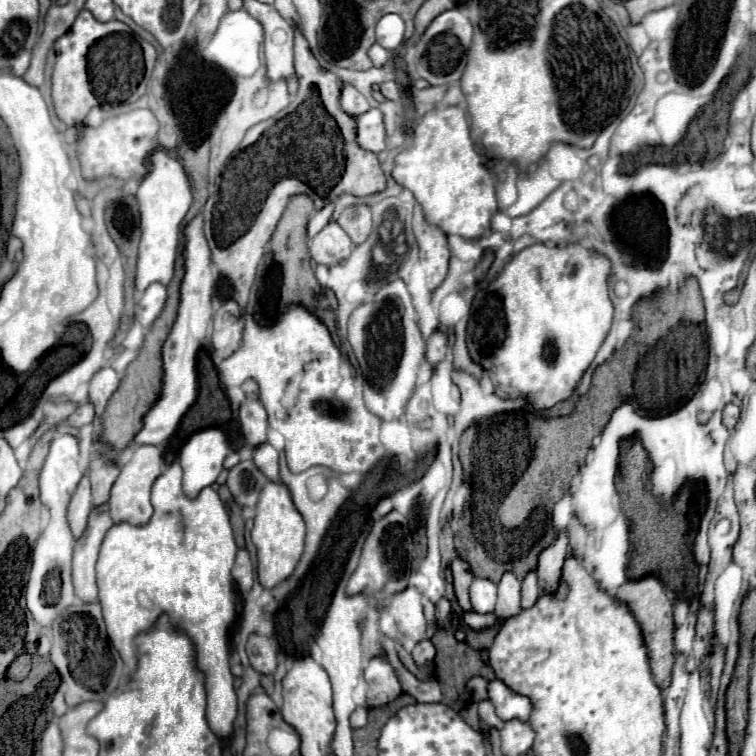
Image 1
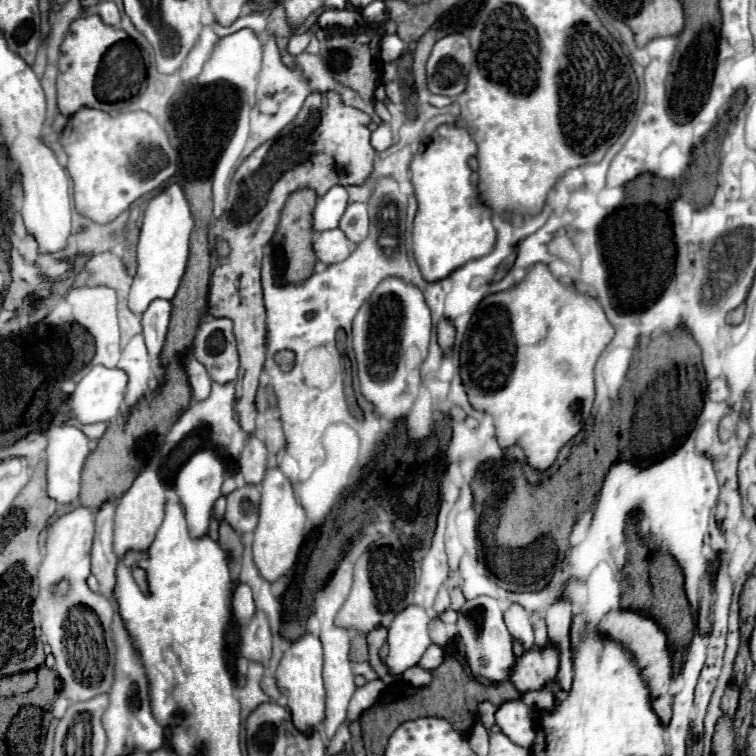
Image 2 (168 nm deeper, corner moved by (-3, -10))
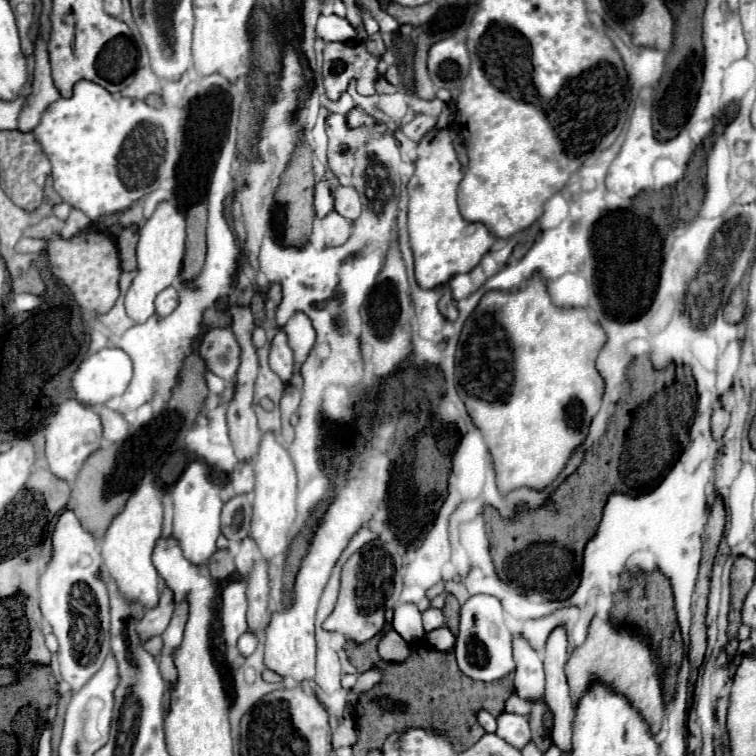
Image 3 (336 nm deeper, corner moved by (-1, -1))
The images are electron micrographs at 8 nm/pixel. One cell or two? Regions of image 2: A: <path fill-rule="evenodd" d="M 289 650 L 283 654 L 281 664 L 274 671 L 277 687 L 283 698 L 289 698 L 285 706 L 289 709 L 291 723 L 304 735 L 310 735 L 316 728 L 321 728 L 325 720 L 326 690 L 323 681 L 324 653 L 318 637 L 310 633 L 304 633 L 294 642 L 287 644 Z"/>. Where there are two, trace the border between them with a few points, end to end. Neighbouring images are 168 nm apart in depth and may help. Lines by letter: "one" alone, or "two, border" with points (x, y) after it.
A: one

